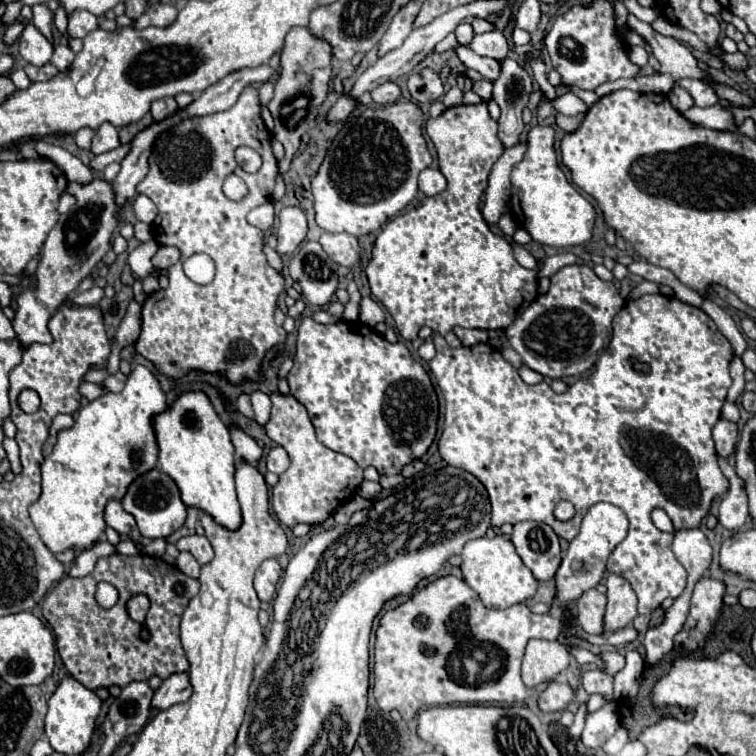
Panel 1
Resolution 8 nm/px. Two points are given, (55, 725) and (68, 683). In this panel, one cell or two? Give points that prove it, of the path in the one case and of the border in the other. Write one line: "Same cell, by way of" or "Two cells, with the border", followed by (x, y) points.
Same cell, by way of (53, 706)

